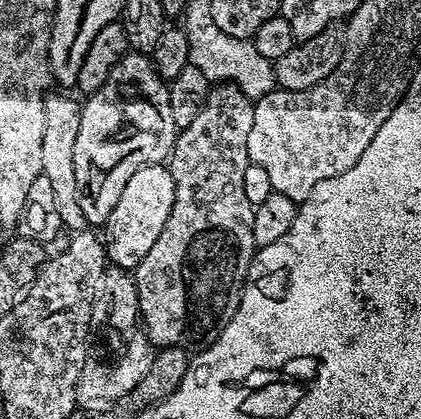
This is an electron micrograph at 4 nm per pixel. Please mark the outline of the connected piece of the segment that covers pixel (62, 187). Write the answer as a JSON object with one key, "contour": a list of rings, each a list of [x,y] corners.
{"contour":[[[45,95],[44,98],[46,130],[42,130],[42,174],[54,189],[61,225],[65,229],[72,228],[73,233],[83,232],[89,225],[82,214],[82,206],[78,206],[78,182],[74,178],[74,141],[78,138],[81,101],[52,95]]]}

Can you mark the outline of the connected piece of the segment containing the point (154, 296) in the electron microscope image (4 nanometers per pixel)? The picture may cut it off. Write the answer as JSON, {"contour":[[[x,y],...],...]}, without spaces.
{"contour":[[[217,83],[209,87],[208,97],[198,110],[198,118],[190,126],[179,129],[176,145],[172,148],[170,167],[174,178],[174,206],[158,242],[138,262],[134,269],[138,306],[143,331],[157,349],[183,348],[199,350],[209,348],[226,330],[226,322],[238,310],[244,279],[258,249],[254,242],[254,206],[242,194],[242,174],[246,174],[250,126],[254,126],[253,101],[237,84]]]}

